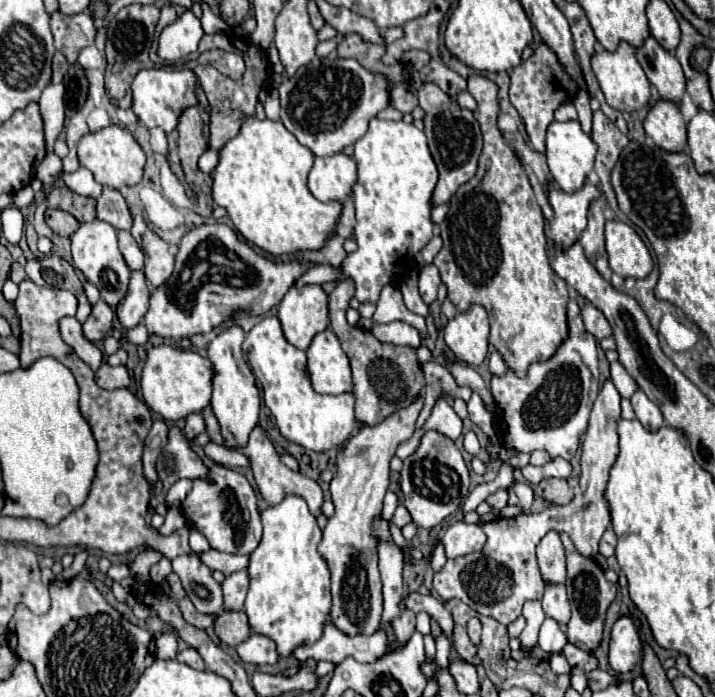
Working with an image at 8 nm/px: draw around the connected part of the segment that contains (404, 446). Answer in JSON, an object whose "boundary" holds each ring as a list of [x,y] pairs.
{"boundary":[[[415,431],[415,435],[413,435],[409,441],[401,443],[401,445],[397,447],[397,457],[399,457],[399,459],[409,457],[409,455],[417,449],[417,445],[419,445],[419,431]]]}

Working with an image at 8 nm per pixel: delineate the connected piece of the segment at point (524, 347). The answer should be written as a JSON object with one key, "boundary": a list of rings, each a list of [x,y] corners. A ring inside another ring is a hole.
{"boundary":[[[469,77],[467,91],[475,97],[479,109],[475,111],[477,121],[481,123],[483,131],[483,153],[479,161],[479,173],[473,181],[465,183],[451,199],[451,209],[445,221],[439,225],[443,247],[433,259],[439,267],[441,279],[447,285],[447,299],[457,307],[457,311],[467,311],[473,303],[485,307],[489,323],[491,323],[491,337],[489,343],[503,355],[507,367],[517,373],[517,377],[525,377],[529,365],[533,361],[549,361],[553,353],[557,353],[557,345],[565,341],[567,327],[567,285],[561,281],[547,261],[547,239],[545,239],[545,219],[541,207],[537,203],[535,191],[529,183],[527,173],[523,171],[515,151],[505,143],[501,131],[497,129],[497,85],[485,77]]]}

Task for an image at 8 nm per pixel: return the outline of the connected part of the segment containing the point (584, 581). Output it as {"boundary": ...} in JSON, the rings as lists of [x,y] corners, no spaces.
{"boundary":[[[559,533],[563,547],[565,547],[565,555],[567,555],[567,593],[569,593],[569,601],[571,601],[571,621],[567,625],[567,639],[571,645],[583,649],[583,651],[595,651],[601,641],[603,641],[603,625],[605,625],[605,615],[609,605],[615,601],[617,595],[617,585],[609,583],[605,579],[603,569],[595,563],[595,559],[587,559],[583,555],[577,553],[577,549],[573,547],[571,539],[565,533]]]}

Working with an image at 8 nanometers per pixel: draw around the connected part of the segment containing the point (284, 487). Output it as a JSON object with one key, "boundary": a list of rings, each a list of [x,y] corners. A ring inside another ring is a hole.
{"boundary":[[[259,427],[253,429],[247,447],[237,449],[237,451],[245,453],[245,455],[249,457],[251,469],[253,469],[253,475],[255,475],[255,483],[257,483],[257,487],[259,487],[259,493],[261,493],[261,497],[263,497],[269,505],[277,505],[277,501],[281,501],[281,497],[285,497],[285,493],[293,493],[293,495],[299,495],[299,497],[303,497],[303,499],[307,501],[309,511],[313,513],[313,517],[319,517],[319,515],[321,515],[323,491],[321,491],[319,483],[313,481],[313,479],[303,477],[303,475],[297,473],[297,471],[287,469],[287,467],[279,461],[279,455],[277,455],[275,447],[271,445],[271,441],[265,437],[265,433],[263,433]]]}

